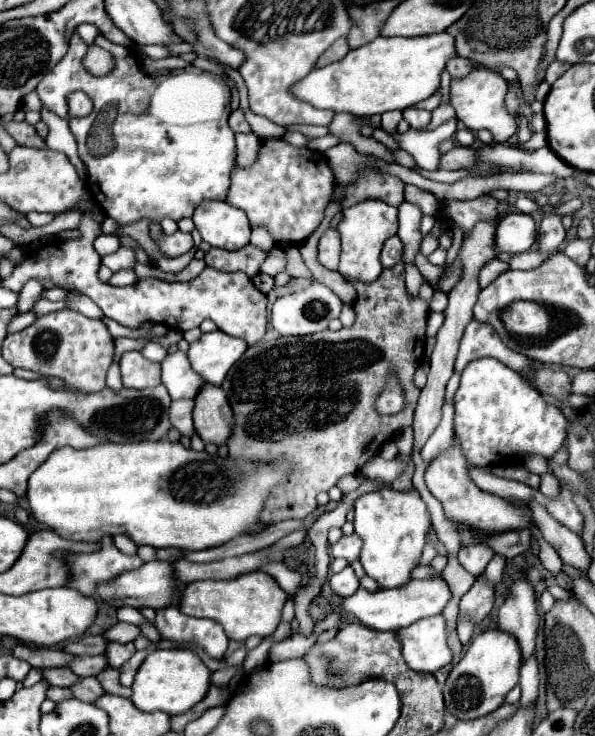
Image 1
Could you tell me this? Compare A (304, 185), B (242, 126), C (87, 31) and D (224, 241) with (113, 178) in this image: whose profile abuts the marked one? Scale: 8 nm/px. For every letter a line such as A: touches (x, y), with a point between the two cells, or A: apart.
A: touches (230, 180)
B: touches (229, 125)
C: touches (80, 38)
D: touches (203, 201)

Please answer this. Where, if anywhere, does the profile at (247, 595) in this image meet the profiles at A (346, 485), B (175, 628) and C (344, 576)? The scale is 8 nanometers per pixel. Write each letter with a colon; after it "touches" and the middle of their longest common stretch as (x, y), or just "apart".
A: apart
B: touches (206, 618)
C: apart

